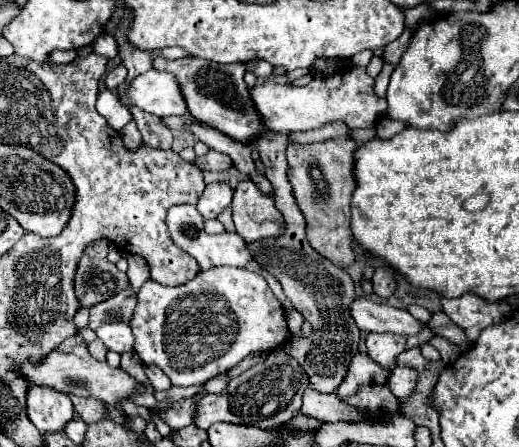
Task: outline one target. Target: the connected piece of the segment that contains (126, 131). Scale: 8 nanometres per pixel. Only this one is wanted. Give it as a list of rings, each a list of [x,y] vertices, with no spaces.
[[[131,120],[125,128],[121,128],[119,134],[121,134],[121,138],[125,140],[125,146],[127,146],[129,150],[135,150],[137,146],[143,144],[143,140],[141,140],[141,132],[139,132],[135,120]]]

